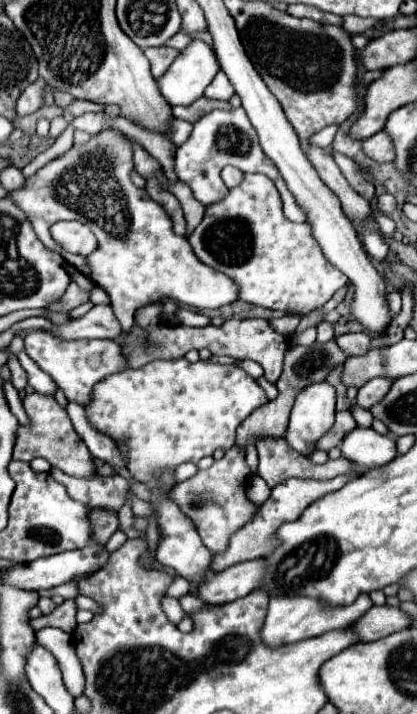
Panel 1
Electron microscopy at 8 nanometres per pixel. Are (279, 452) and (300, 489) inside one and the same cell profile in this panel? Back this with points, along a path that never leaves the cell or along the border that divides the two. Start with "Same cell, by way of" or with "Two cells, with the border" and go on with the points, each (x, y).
Two cells, with the border (272, 489), (289, 478), (327, 481), (350, 471), (360, 473)

